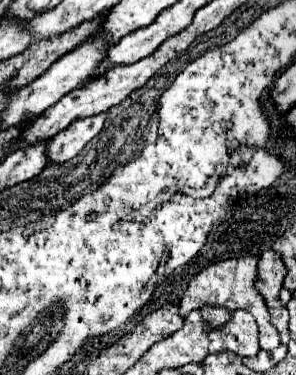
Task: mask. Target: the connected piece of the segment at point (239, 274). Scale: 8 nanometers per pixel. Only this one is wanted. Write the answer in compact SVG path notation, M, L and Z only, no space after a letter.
M243 256L243 258L233 258L233 260L221 260L221 262L215 262L215 264L207 266L199 274L195 274L193 280L189 282L189 288L185 290L185 294L181 298L179 314L185 318L191 310L197 310L197 308L201 308L205 304L223 306L227 310L247 310L257 320L259 346L263 350L275 350L279 346L279 334L277 334L277 328L269 322L269 312L267 312L263 296L255 288L257 262L259 262L257 256Z

